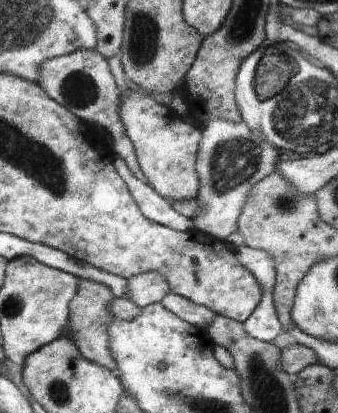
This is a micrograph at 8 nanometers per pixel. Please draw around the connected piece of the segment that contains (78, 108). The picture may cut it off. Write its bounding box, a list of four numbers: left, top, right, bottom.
[35,50,146,180]

